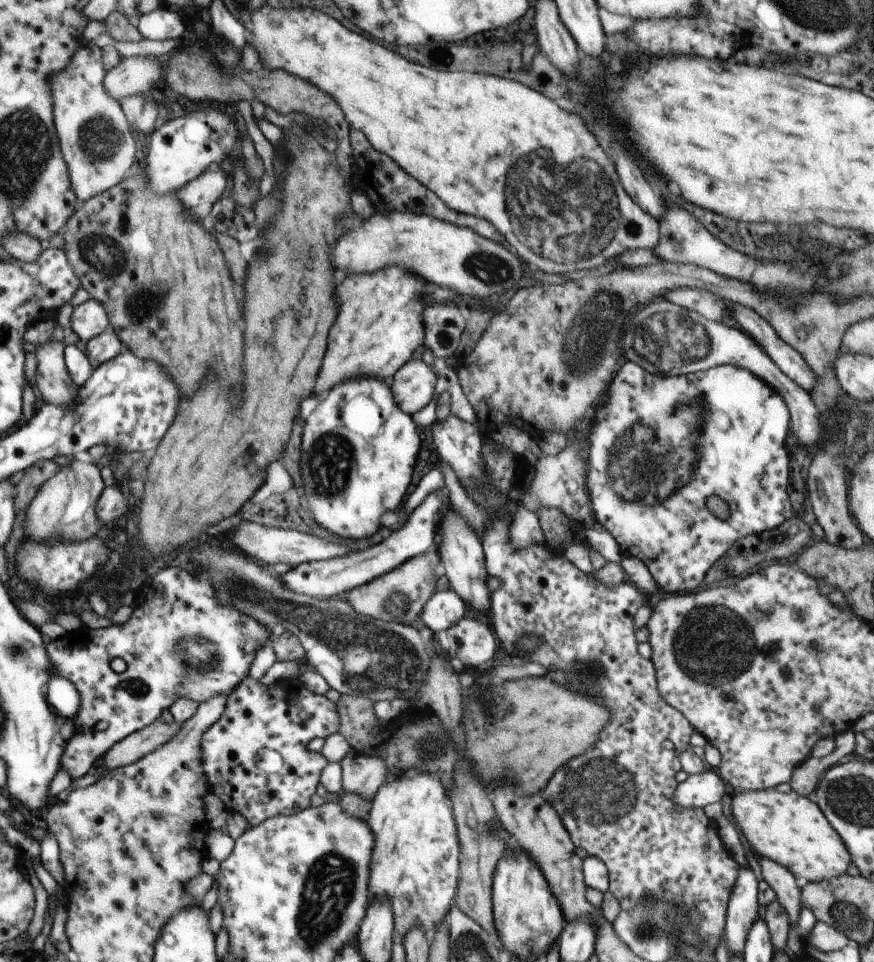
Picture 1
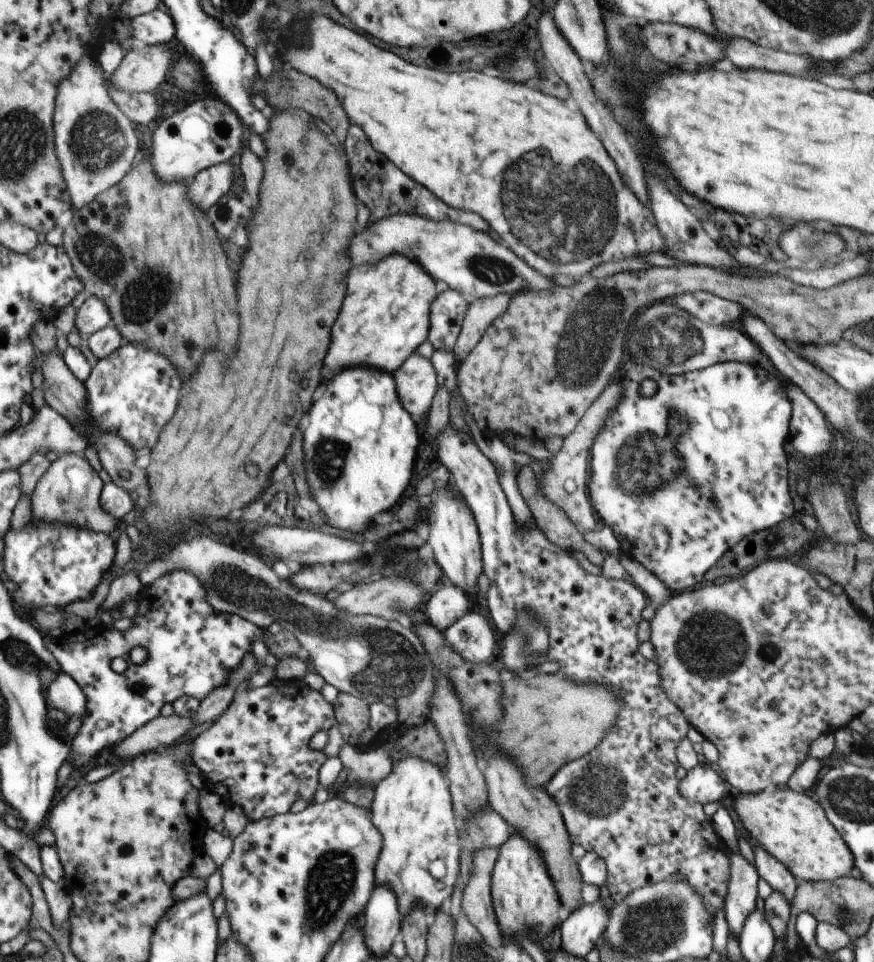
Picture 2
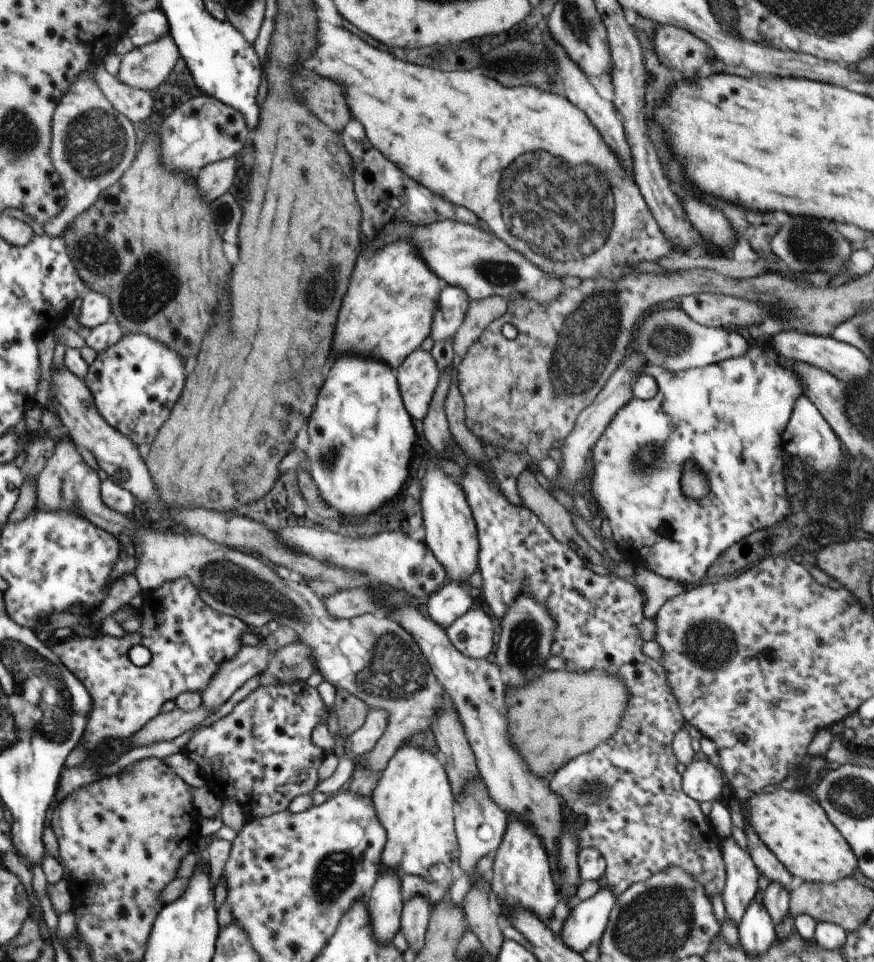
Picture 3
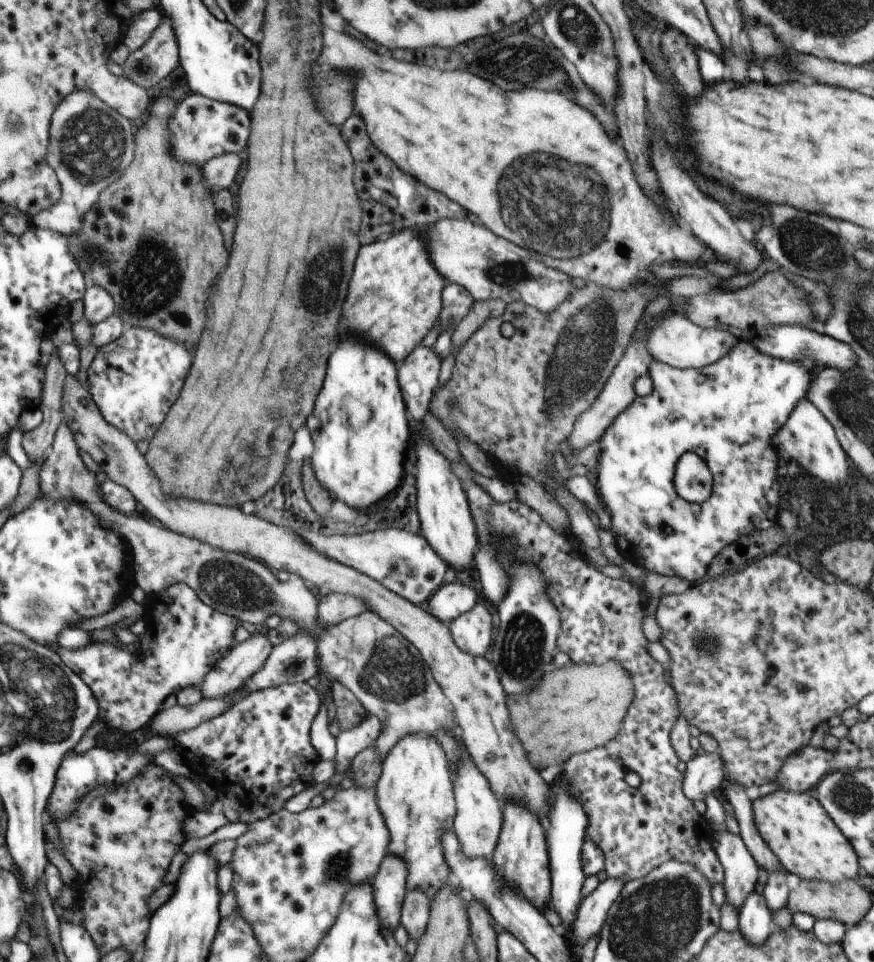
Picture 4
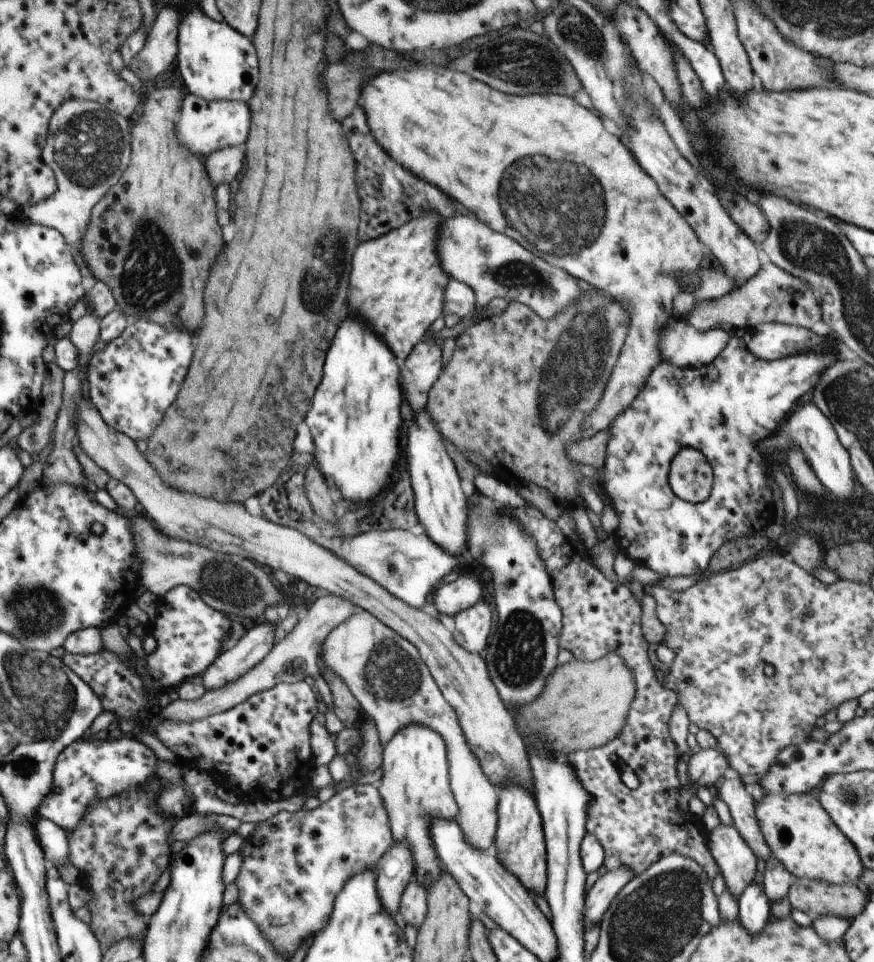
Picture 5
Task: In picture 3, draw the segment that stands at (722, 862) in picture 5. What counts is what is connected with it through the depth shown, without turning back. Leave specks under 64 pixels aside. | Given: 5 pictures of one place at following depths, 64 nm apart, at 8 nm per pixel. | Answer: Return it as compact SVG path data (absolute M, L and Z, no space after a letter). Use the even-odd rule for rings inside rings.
M732 836L722 841L721 848L722 858L726 864L725 889L722 890L721 896L726 917L738 926L746 914L746 908L754 902L761 874L750 853L742 850Z

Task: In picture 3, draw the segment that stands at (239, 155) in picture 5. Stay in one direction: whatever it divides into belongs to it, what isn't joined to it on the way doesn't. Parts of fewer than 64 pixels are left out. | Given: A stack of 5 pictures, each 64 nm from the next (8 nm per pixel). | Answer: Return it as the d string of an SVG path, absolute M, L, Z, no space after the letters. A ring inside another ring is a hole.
M227 158L204 166L194 175L198 181L200 196L209 203L218 200L232 188L236 170L238 170L236 158Z

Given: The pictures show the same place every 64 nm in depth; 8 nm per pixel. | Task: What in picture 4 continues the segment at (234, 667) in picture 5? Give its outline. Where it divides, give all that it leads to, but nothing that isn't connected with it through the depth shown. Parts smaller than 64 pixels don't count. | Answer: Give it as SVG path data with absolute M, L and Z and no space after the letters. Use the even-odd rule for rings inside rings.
M261 627L256 634L242 644L236 644L219 663L208 672L200 686L203 698L214 700L224 698L244 686L244 682L254 676L258 670L265 668L266 660L273 646L267 637L267 629Z

